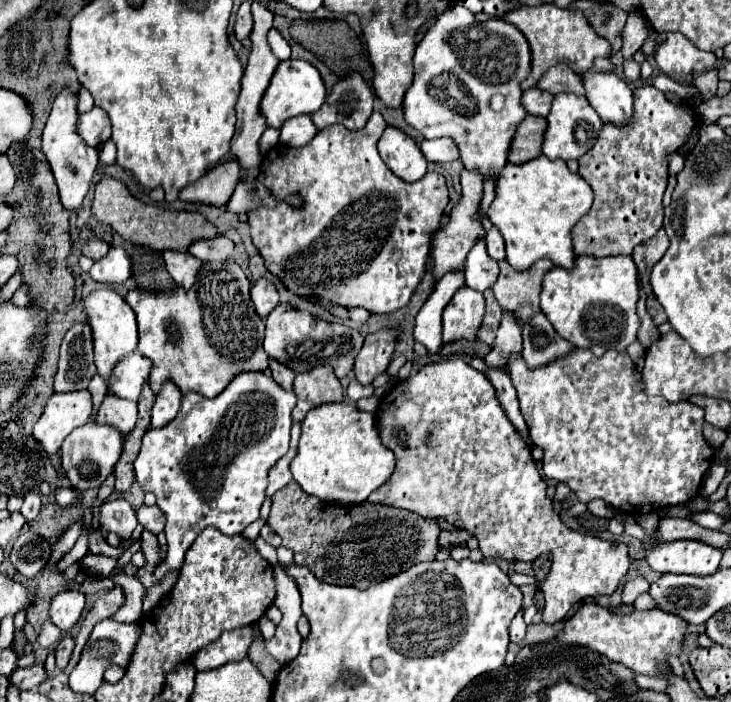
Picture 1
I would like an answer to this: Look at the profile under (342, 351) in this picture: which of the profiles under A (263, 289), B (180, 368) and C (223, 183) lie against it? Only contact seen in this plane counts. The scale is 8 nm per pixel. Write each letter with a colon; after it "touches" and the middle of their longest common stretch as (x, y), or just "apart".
A: touches (271, 311)
B: touches (263, 340)
C: apart

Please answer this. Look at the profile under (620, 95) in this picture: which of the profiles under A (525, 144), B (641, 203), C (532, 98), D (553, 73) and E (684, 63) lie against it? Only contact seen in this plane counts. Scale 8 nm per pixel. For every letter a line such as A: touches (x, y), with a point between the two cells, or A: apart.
A: apart
B: touches (628, 120)
C: apart
D: touches (582, 83)
E: apart

